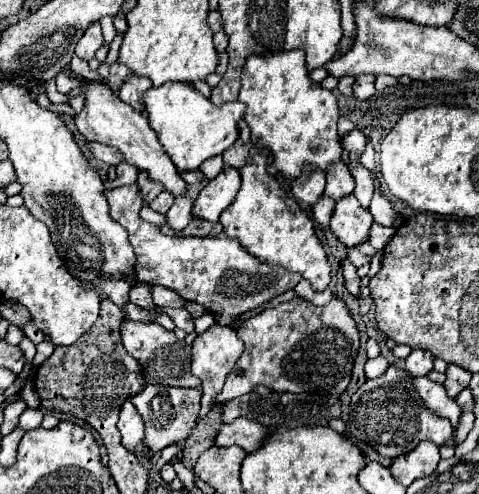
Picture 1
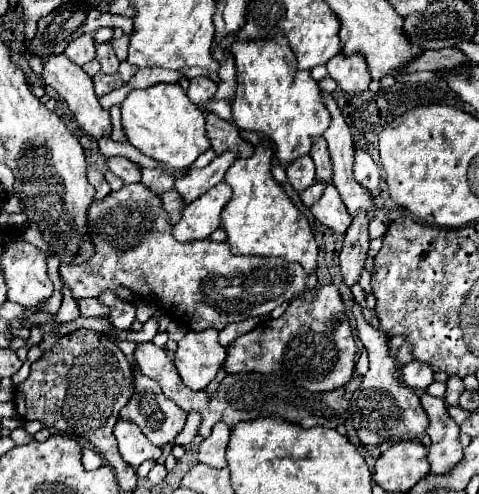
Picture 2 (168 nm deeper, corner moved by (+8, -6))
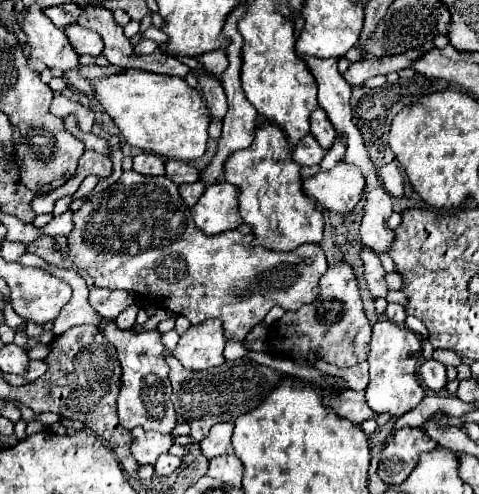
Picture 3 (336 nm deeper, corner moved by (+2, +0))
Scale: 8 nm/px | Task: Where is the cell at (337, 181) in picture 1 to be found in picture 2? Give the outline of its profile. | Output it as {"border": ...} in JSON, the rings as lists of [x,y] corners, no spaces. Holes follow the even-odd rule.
{"border":[[[316,138],[312,152],[310,152],[314,164],[316,164],[316,180],[324,184],[332,184],[332,160],[326,148],[324,138]]]}

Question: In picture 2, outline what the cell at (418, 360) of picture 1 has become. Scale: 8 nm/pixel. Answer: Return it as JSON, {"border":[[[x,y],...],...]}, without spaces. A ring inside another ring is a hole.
{"border":[[[408,362],[406,366],[402,366],[402,380],[408,388],[412,390],[426,390],[428,384],[432,384],[432,368],[424,362]]]}

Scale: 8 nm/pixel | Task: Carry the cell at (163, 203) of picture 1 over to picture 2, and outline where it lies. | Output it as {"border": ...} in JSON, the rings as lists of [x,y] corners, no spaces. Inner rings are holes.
{"border":[[[168,190],[164,196],[160,196],[162,198],[162,206],[164,206],[164,210],[168,212],[168,218],[170,218],[170,222],[176,222],[178,218],[180,218],[180,212],[184,210],[184,202],[180,200],[180,196],[176,194],[176,190]]]}

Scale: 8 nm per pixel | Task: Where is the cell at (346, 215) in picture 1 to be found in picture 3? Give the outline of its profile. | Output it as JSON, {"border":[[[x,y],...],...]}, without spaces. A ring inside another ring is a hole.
{"border":[[[340,160],[336,168],[318,172],[310,178],[302,180],[302,190],[320,202],[324,208],[346,214],[350,212],[362,198],[362,190],[366,186],[366,178],[354,164],[346,164]]]}

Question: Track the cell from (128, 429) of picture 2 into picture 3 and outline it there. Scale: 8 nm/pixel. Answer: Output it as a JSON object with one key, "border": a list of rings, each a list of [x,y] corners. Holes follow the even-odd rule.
{"border":[[[142,428],[132,430],[132,454],[138,464],[156,464],[156,456],[164,454],[172,446],[172,436],[162,436],[158,432],[142,432]]]}

